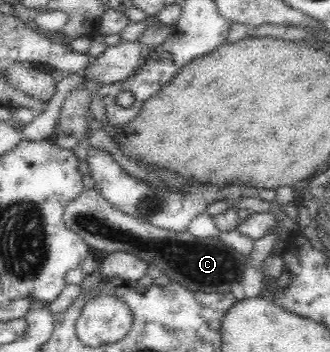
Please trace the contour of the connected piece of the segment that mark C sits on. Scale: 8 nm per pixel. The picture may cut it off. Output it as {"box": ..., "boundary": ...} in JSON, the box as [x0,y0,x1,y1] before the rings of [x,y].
{"box":[63,189,246,294],"boundary":[[[84,189],[81,195],[65,206],[63,223],[95,251],[132,253],[145,260],[147,265],[156,265],[161,275],[167,276],[170,282],[177,282],[196,294],[231,291],[233,283],[242,281],[246,268],[245,256],[225,245],[220,237],[199,238],[189,230],[177,232],[139,221],[115,209],[94,189]]]}

